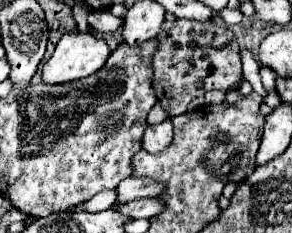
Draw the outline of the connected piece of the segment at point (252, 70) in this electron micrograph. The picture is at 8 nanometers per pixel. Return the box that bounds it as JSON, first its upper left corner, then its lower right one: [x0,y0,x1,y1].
[240,51,268,97]

